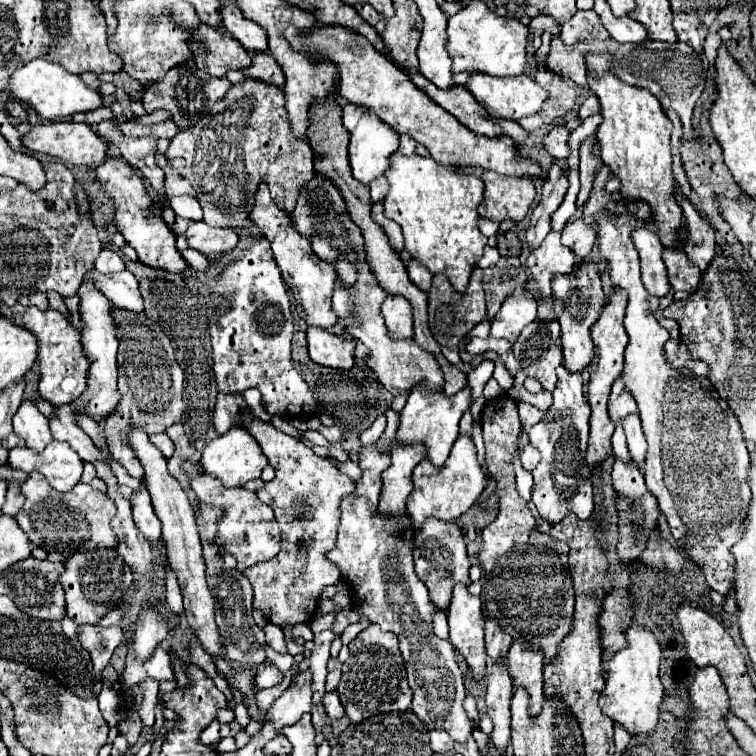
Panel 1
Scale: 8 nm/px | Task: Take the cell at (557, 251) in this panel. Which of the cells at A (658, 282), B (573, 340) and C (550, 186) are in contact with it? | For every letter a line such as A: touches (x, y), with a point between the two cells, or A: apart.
A: apart
B: touches (554, 276)
C: touches (542, 240)

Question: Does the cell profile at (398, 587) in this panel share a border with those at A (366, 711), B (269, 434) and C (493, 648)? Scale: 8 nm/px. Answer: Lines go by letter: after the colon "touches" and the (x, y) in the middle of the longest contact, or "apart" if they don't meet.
A: touches (402, 657)
B: touches (337, 533)
C: apart

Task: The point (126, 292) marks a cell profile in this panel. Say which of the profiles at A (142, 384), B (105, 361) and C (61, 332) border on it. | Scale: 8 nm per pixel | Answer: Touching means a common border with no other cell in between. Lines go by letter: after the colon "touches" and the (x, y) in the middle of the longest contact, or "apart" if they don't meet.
A: touches (128, 310)
B: touches (99, 291)
C: apart

